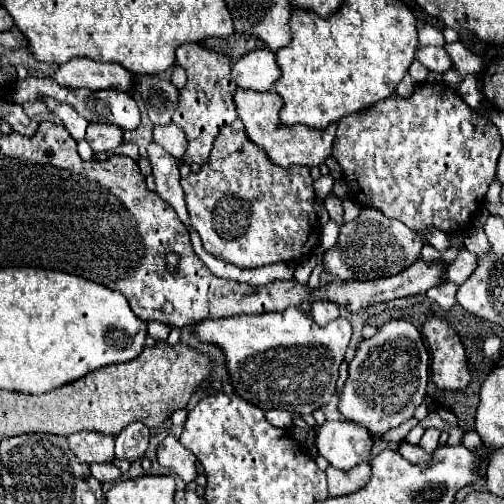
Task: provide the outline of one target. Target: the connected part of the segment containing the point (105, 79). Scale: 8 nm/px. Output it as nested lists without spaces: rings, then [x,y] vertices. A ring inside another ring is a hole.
[[[71,59],[63,63],[55,77],[59,85],[71,87],[71,89],[119,89],[119,91],[131,91],[133,89],[133,73],[129,73],[125,67],[117,63],[99,63],[91,59]]]

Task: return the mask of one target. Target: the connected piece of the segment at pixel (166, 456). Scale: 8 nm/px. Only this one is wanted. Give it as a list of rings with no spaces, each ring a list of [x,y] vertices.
[[[171,435],[165,437],[161,441],[161,445],[157,447],[157,461],[159,461],[159,465],[177,473],[185,483],[191,483],[197,477],[197,471],[195,471],[197,457],[189,449],[185,449],[179,443],[179,439],[175,439]]]

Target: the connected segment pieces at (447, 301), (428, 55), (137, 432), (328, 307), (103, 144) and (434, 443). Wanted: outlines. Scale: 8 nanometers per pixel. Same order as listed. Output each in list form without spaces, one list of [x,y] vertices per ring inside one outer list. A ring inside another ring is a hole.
[[[443,283],[443,285],[439,285],[439,287],[433,287],[433,289],[429,289],[427,291],[427,297],[429,299],[433,299],[443,311],[449,311],[457,301],[455,301],[455,293],[457,293],[457,285],[455,283]]]
[[[423,47],[423,49],[417,49],[415,59],[421,65],[425,65],[427,69],[437,71],[437,73],[445,73],[451,67],[451,59],[449,59],[449,55],[445,53],[443,47]]]
[[[139,421],[131,423],[115,437],[115,457],[127,461],[143,459],[147,443],[149,443],[149,429]]]
[[[313,301],[311,317],[317,325],[327,325],[329,321],[339,317],[339,307],[331,301]]]
[[[89,123],[85,141],[91,145],[95,153],[111,151],[123,143],[123,131],[117,125],[107,125],[107,123]]]
[[[429,427],[425,429],[425,435],[421,437],[421,443],[419,443],[427,453],[433,453],[437,447],[439,447],[439,429],[435,427]]]

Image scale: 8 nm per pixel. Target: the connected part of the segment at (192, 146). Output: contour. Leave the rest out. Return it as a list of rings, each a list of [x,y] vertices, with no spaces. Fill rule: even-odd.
[[[185,43],[177,49],[177,65],[187,71],[187,85],[179,91],[179,103],[173,113],[173,123],[179,125],[189,139],[183,161],[187,161],[189,165],[203,165],[209,159],[211,145],[219,129],[237,119],[237,107],[233,105],[233,93],[237,87],[231,79],[231,59],[213,49],[201,47],[199,43]]]

